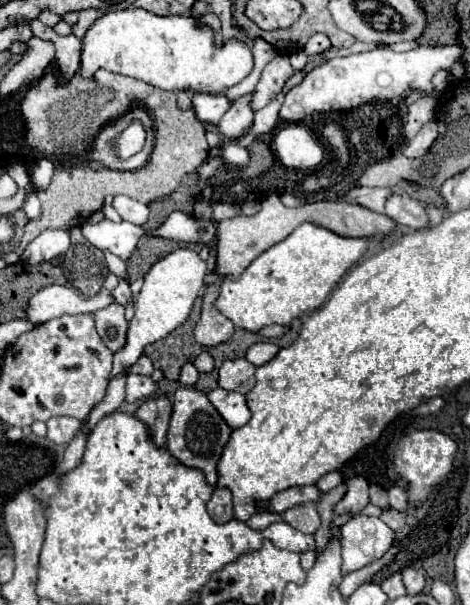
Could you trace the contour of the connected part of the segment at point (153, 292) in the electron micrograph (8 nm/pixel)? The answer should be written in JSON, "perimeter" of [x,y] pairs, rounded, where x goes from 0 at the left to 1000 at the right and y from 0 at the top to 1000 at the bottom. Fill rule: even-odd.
{"perimeter":[[[402,410],[372,413],[321,440],[321,446],[309,456],[309,469],[287,496],[287,522],[274,532],[266,572],[240,585],[240,612],[232,618],[232,628],[249,618],[270,618],[270,612],[296,595],[313,569],[351,559],[364,545],[372,545],[402,526],[411,502],[436,473],[436,453],[440,433],[428,430],[423,420]]]}

